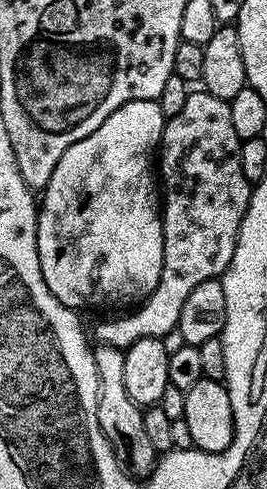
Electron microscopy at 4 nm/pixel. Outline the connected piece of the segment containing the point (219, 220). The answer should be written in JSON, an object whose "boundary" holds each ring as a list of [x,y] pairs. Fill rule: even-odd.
{"boundary":[[[203,88],[194,89],[187,96],[182,110],[167,119],[159,147],[159,178],[163,183],[163,272],[159,276],[155,292],[151,292],[143,304],[130,309],[133,310],[130,314],[125,314],[114,322],[99,323],[93,334],[91,330],[94,343],[114,346],[124,351],[131,344],[135,344],[135,340],[164,339],[165,334],[172,335],[179,324],[183,303],[187,296],[191,296],[193,289],[198,284],[203,284],[203,280],[220,279],[224,275],[235,256],[239,228],[249,207],[251,193],[251,183],[247,176],[243,176],[243,164],[239,164],[242,141],[231,121],[228,101],[219,96],[211,96]]]}

